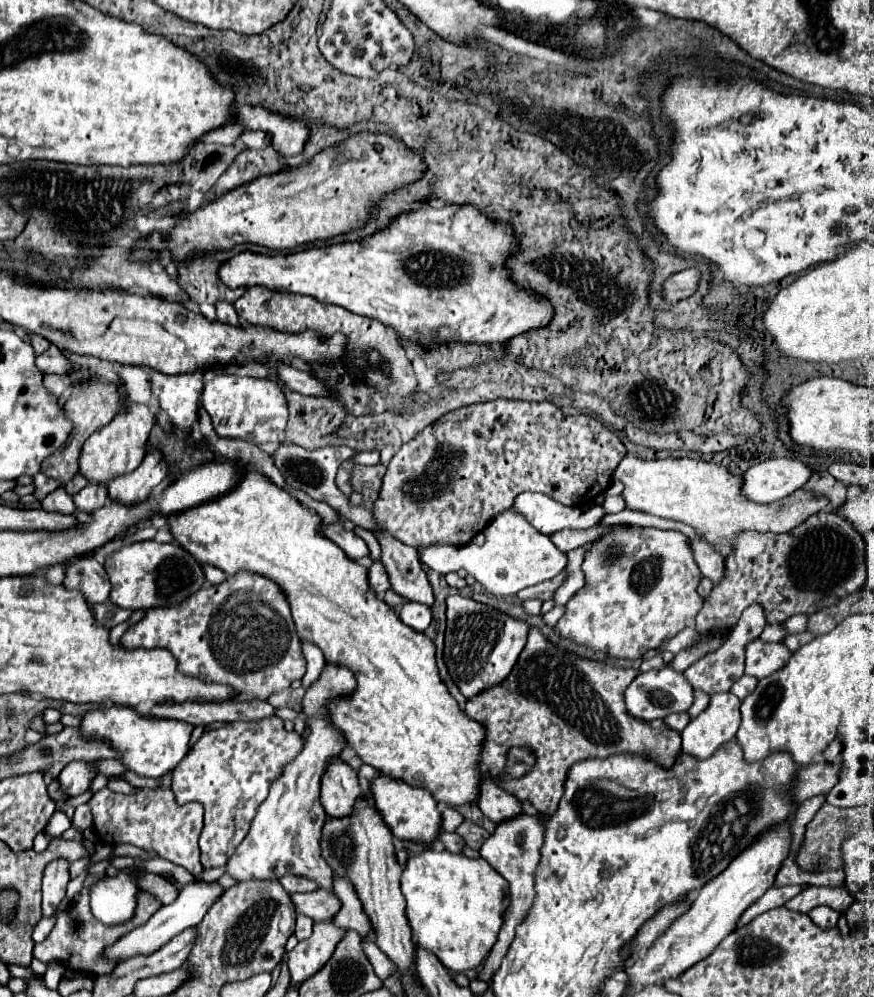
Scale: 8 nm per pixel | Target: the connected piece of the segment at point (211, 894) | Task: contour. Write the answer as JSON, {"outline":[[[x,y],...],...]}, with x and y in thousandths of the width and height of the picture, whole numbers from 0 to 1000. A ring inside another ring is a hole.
{"outline":[[[223,883],[223,885],[219,885],[219,887],[207,889],[205,899],[203,899],[200,905],[196,905],[196,907],[191,907],[191,909],[184,909],[184,911],[170,921],[168,927],[150,933],[150,935],[143,937],[136,945],[132,945],[129,949],[125,949],[125,951],[120,953],[120,959],[127,961],[127,963],[138,965],[138,963],[145,963],[145,961],[150,961],[150,959],[159,959],[159,957],[161,957],[161,959],[170,959],[170,957],[180,955],[186,947],[191,947],[198,939],[203,939],[203,937],[209,935],[212,931],[225,929],[225,927],[232,923],[232,919],[237,917],[237,913],[241,911],[241,907],[244,907],[255,895],[257,895],[257,893],[255,893],[248,885],[235,885],[235,883]]]}

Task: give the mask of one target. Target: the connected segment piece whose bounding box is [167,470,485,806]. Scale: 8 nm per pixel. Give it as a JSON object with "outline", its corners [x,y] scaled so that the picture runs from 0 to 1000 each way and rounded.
{"outline":[[[287,471],[262,495],[196,518],[191,524],[203,546],[225,564],[244,566],[260,578],[285,572],[317,584],[333,606],[342,640],[365,648],[372,662],[392,666],[406,676],[406,696],[388,702],[388,706],[379,706],[379,722],[392,732],[399,748],[418,766],[431,770],[436,776],[459,780],[470,788],[493,792],[495,800],[511,808],[546,804],[553,782],[550,750],[555,730],[525,710],[523,702],[505,684],[498,666],[498,646],[486,636],[466,630],[454,614],[424,592],[415,566],[397,560],[388,548],[363,534],[367,520],[360,514],[344,508],[331,493],[317,489],[301,475]]]}

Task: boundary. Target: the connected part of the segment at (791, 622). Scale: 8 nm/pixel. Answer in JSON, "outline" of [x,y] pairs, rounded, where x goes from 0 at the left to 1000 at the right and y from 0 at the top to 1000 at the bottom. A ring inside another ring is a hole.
{"outline":[[[919,616],[905,618],[905,620],[898,624],[898,628],[900,628],[900,632],[903,632],[905,636],[910,636],[910,634],[921,634],[921,632],[923,632],[923,618],[919,618]]]}

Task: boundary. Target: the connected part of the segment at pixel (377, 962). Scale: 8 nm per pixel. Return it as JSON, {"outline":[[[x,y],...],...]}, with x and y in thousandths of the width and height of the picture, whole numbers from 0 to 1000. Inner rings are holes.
{"outline":[[[415,945],[415,953],[420,957],[420,961],[424,963],[427,971],[429,971],[429,977],[436,981],[436,983],[443,983],[445,979],[452,977],[452,967],[447,967],[447,963],[443,963],[443,959],[424,945]]]}

